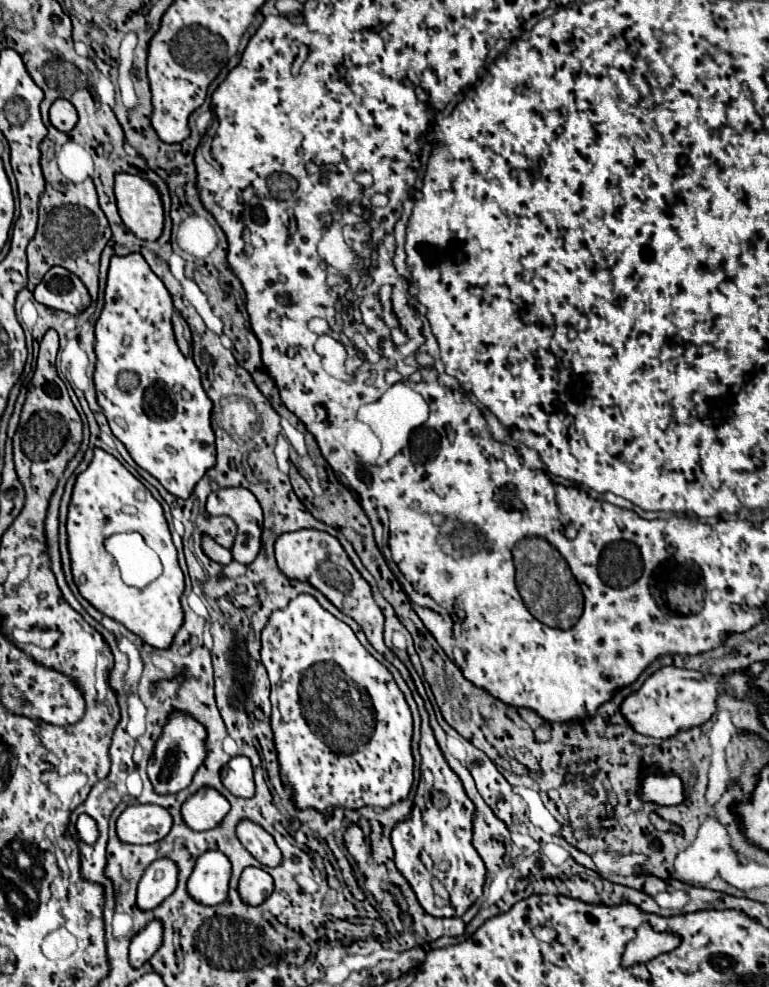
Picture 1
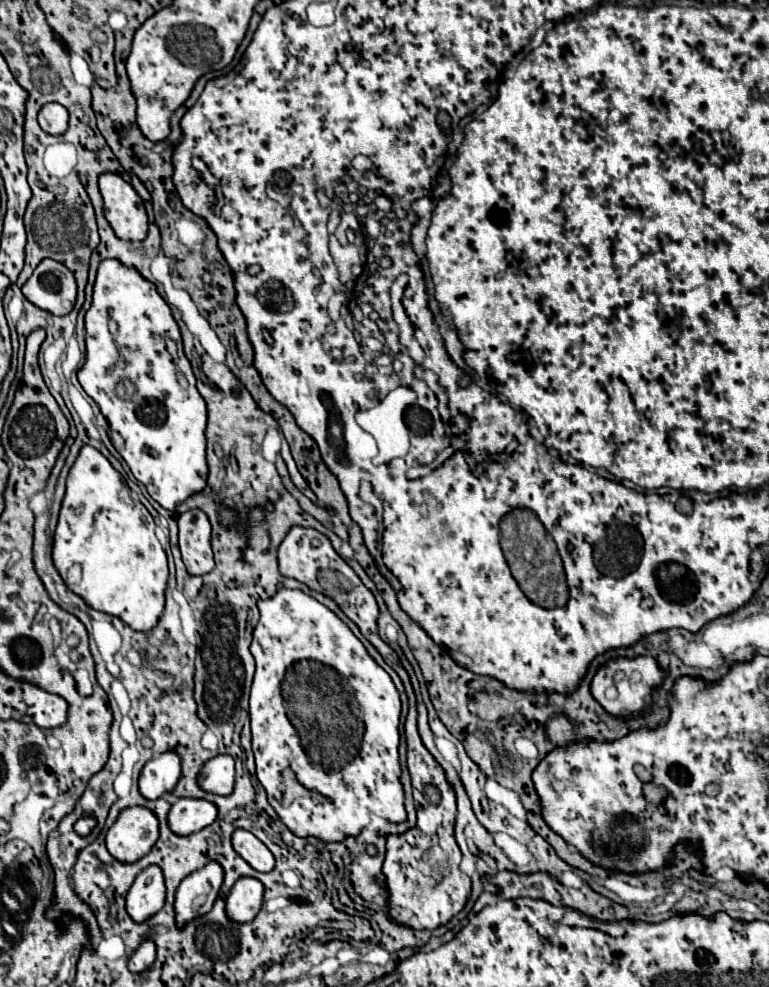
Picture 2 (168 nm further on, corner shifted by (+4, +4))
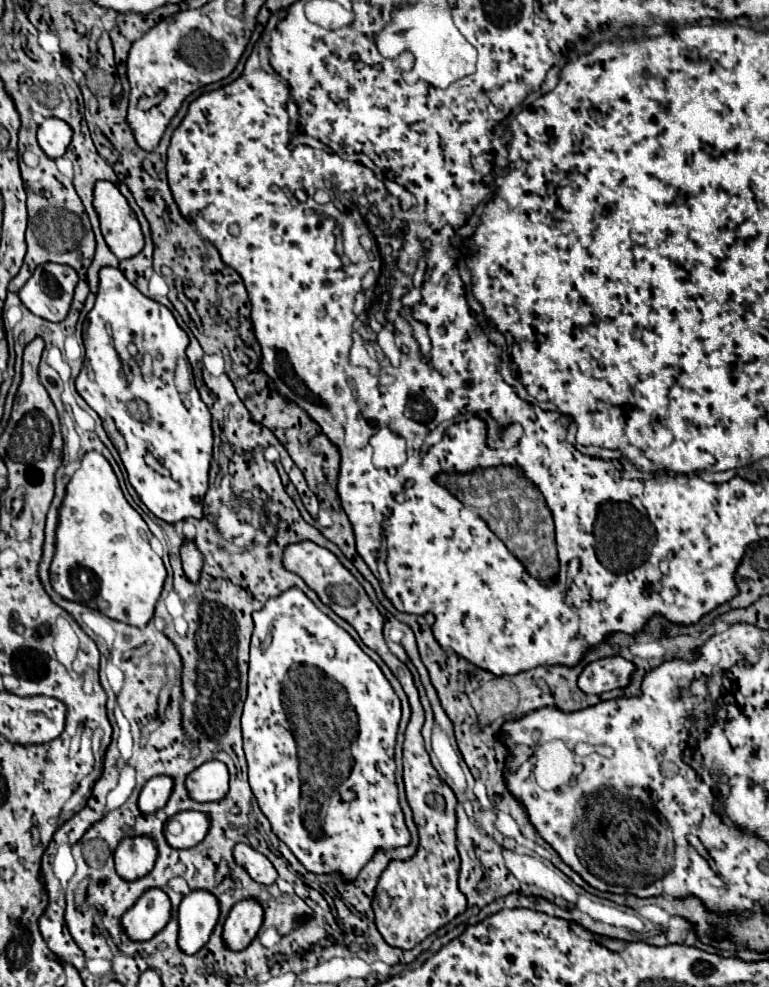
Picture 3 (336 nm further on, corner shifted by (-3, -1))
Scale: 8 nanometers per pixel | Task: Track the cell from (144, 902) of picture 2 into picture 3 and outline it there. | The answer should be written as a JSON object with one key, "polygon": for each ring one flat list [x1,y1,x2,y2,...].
{"polygon":[[150,889,144,893,134,907,130,907,120,925,132,941,148,941,160,933,170,921,170,901,168,895,160,889]]}

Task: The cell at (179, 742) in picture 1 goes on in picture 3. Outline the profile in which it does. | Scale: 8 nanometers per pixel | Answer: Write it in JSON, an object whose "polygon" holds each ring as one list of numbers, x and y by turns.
{"polygon":[[152,777,140,791,138,809,146,815,156,813,162,809,172,793,172,779,170,777]]}

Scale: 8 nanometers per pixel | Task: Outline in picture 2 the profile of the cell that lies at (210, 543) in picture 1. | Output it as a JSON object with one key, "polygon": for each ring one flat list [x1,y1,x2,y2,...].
{"polygon":[[187,510,179,516,179,548,191,575,204,575,215,567,211,548,211,524,203,510]]}

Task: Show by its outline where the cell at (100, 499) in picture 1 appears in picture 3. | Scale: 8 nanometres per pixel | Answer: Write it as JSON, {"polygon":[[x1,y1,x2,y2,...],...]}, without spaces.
{"polygon":[[88,451,82,457,80,469,70,477,70,483,66,487,66,495,58,513,56,551,50,565,50,581,54,591,68,601,86,605,90,609,98,609,110,619,116,619,134,627,144,627,154,615,154,605,160,597,160,591,166,579,164,563,150,549,148,539,150,539,148,525,126,503,110,463,98,451]]}

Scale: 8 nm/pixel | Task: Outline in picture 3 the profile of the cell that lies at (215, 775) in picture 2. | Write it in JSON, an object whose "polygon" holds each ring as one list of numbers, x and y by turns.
{"polygon":[[206,761,186,777,188,797,206,803,220,801,228,793,228,769,222,761]]}

